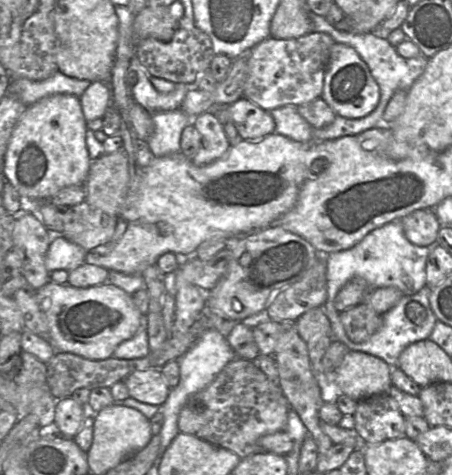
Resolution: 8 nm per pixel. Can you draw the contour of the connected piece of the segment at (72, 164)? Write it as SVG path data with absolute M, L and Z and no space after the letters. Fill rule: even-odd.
M55 94L27 106L8 141L3 174L23 200L50 200L62 188L84 184L91 160L80 97Z

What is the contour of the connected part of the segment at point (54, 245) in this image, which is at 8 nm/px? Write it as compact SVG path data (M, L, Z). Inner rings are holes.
M55 237L49 244L45 266L49 273L54 270L72 271L85 263L84 249L65 237Z

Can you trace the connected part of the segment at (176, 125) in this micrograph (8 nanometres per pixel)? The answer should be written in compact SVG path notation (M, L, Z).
M180 108L171 111L157 111L151 114L154 132L147 144L155 157L180 153L180 137L183 129L191 123Z

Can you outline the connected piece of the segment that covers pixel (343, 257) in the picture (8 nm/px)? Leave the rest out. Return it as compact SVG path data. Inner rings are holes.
M401 220L374 229L353 247L325 254L327 265L327 299L322 306L330 324L340 318L334 299L349 280L362 278L371 289L395 287L404 295L412 295L426 286L426 262L432 247L412 244L405 236Z

